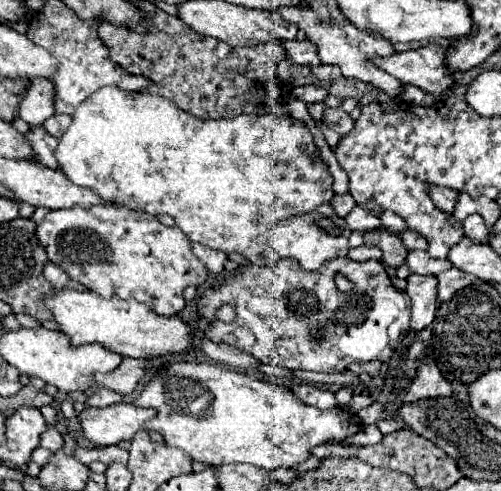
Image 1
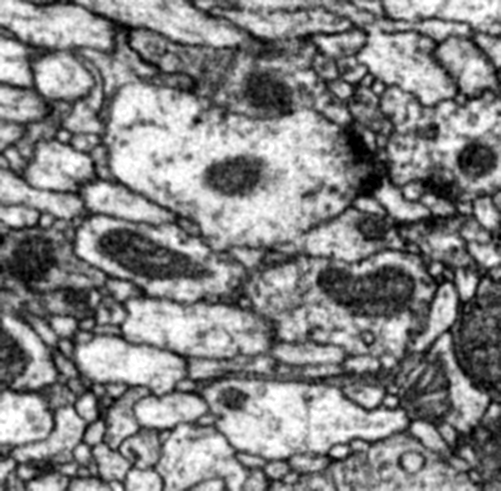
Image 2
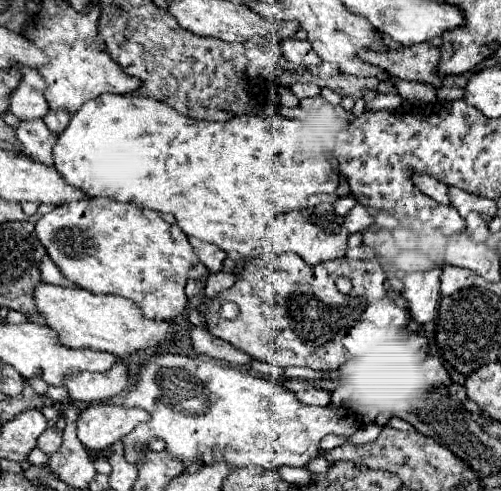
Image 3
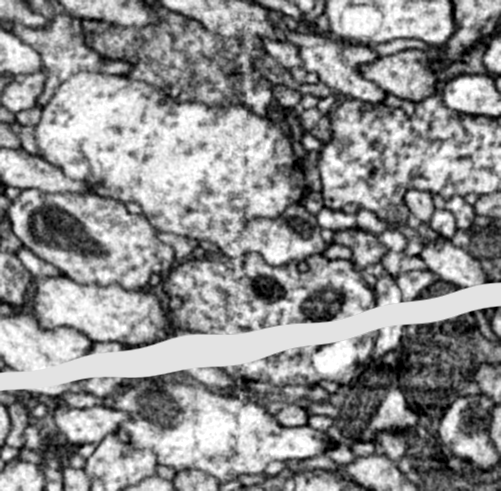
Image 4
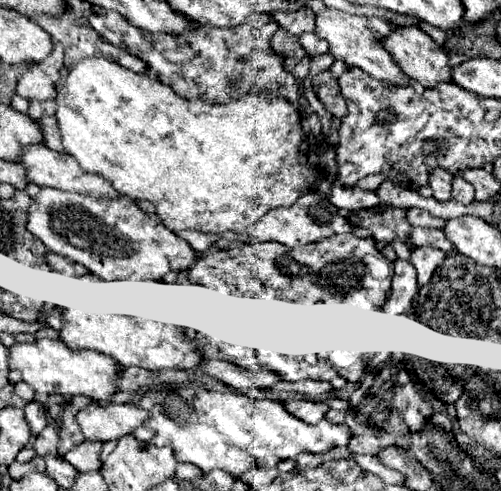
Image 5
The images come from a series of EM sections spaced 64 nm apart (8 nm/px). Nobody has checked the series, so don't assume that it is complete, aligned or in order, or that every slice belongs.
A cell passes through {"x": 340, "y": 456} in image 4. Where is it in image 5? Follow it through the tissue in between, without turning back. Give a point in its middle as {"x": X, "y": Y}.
{"x": 366, "y": 445}

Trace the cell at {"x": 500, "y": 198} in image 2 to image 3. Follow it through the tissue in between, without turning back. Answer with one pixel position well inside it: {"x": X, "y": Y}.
{"x": 477, "y": 229}

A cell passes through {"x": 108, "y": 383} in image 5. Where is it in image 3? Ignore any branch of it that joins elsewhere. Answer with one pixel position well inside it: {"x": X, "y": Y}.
{"x": 32, "y": 349}

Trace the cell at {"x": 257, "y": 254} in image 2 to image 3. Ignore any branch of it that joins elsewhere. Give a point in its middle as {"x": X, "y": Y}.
{"x": 209, "y": 254}

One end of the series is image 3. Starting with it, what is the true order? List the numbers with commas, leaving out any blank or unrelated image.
3, 1, 4, 5, 2

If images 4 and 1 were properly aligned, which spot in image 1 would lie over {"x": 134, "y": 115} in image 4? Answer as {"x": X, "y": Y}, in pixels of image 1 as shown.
{"x": 162, "y": 131}

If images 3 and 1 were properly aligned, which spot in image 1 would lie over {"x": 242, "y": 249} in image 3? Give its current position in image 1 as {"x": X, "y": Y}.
{"x": 242, "y": 249}

